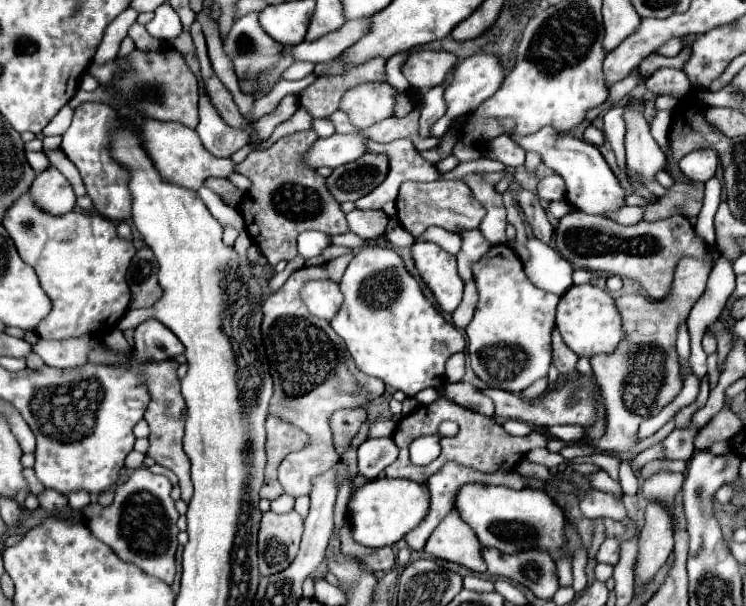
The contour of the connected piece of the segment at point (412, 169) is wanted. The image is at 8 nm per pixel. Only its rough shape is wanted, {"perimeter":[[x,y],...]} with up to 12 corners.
{"perimeter":[[410,139],[366,141],[366,151],[386,155],[382,185],[356,201],[358,209],[382,209],[404,181],[436,181],[444,173]]}

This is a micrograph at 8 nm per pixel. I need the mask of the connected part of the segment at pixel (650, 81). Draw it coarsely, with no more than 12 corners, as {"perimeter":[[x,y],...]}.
{"perimeter":[[658,69],[646,79],[656,95],[682,97],[690,81],[682,69]]}

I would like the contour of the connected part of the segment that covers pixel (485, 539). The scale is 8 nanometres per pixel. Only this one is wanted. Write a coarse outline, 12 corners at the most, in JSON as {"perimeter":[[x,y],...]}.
{"perimeter":[[466,483],[454,507],[484,547],[558,551],[566,517],[542,489]]}

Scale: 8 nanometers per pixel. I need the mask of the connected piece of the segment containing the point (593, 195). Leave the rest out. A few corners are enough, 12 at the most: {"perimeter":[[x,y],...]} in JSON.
{"perimeter":[[544,127],[512,135],[564,179],[578,211],[608,215],[626,193],[596,145]]}

